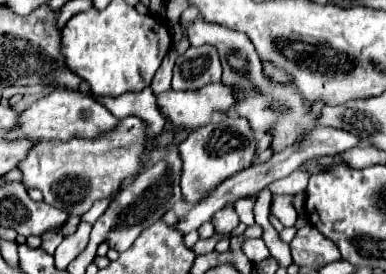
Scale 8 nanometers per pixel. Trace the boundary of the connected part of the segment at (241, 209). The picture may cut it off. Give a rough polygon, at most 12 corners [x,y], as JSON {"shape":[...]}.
{"shape":[[258,193],[234,203],[240,221],[254,225]]}

